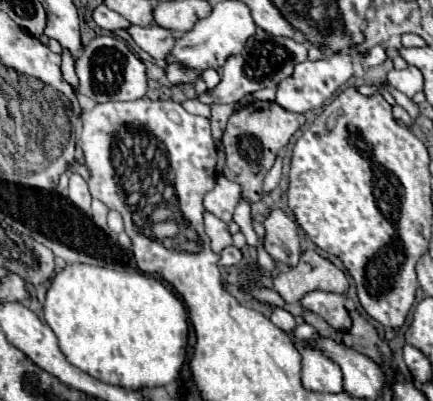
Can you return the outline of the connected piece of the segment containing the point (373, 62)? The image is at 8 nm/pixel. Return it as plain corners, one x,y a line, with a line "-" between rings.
374,46
366,58
360,56
360,62
362,62
366,68
370,68
370,66
378,66
378,64
382,64
384,60
386,60
386,50
384,50
382,46

